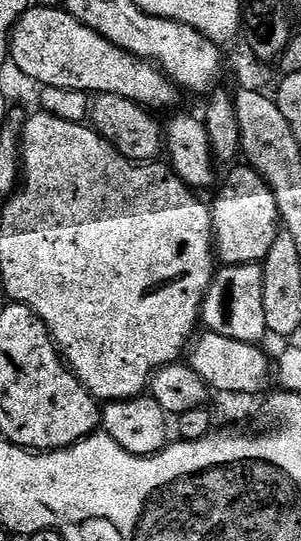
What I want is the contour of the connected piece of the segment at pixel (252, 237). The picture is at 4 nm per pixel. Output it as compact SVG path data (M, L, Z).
M238 165L226 179L218 196L212 202L214 217L214 250L230 269L244 267L249 263L261 264L268 257L268 249L280 234L280 220L273 190L262 178L261 173L249 165Z

